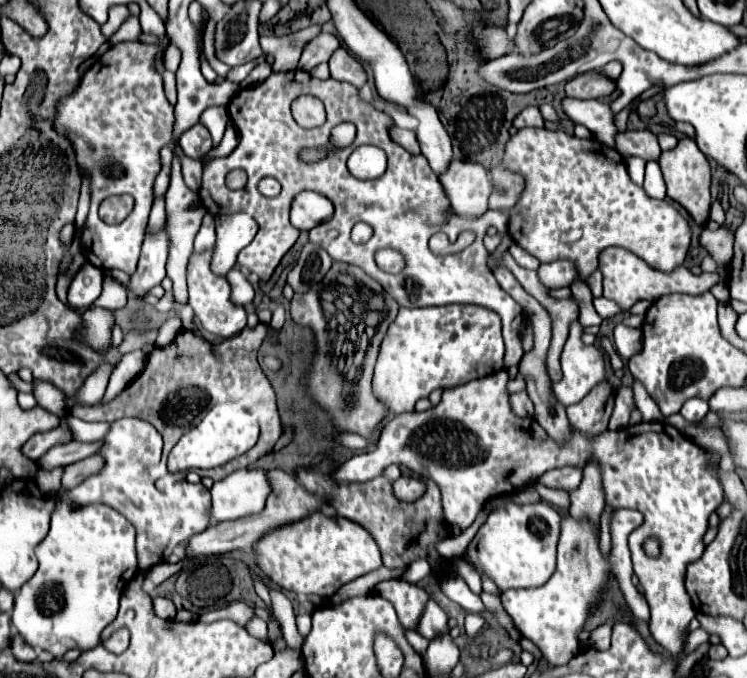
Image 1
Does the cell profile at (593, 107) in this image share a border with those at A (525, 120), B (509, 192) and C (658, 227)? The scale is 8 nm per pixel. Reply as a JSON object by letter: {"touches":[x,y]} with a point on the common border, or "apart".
{"A":"apart","B":"apart","C":{"touches":[602,143]}}

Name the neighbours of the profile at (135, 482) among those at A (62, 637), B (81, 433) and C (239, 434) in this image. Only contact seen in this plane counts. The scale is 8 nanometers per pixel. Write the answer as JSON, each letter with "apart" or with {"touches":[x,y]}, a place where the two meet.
{"A":{"touches":[126,520]},"B":{"touches":[107,432]},"C":{"touches":[165,468]}}

